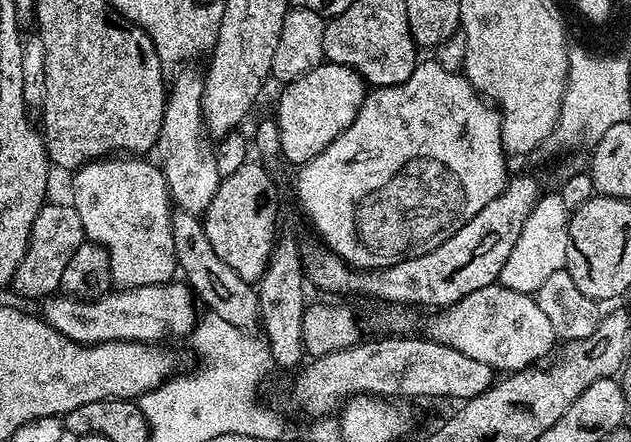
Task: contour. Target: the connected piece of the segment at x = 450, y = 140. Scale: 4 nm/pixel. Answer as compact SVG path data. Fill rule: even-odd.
M419 62L416 70L412 70L412 78L408 78L408 82L371 91L358 107L352 126L348 126L348 130L344 130L344 134L335 138L323 152L316 154L316 158L312 158L297 169L298 200L302 203L307 218L314 223L315 230L322 235L321 243L325 247L346 261L351 268L370 270L378 265L385 266L408 258L416 258L428 250L436 250L440 242L452 238L452 234L456 234L460 226L464 226L472 217L480 214L480 210L484 210L484 206L488 206L488 202L492 202L492 198L499 196L506 188L508 183L506 159L508 153L502 146L501 111L493 103L483 99L461 71L449 72L439 64Z

